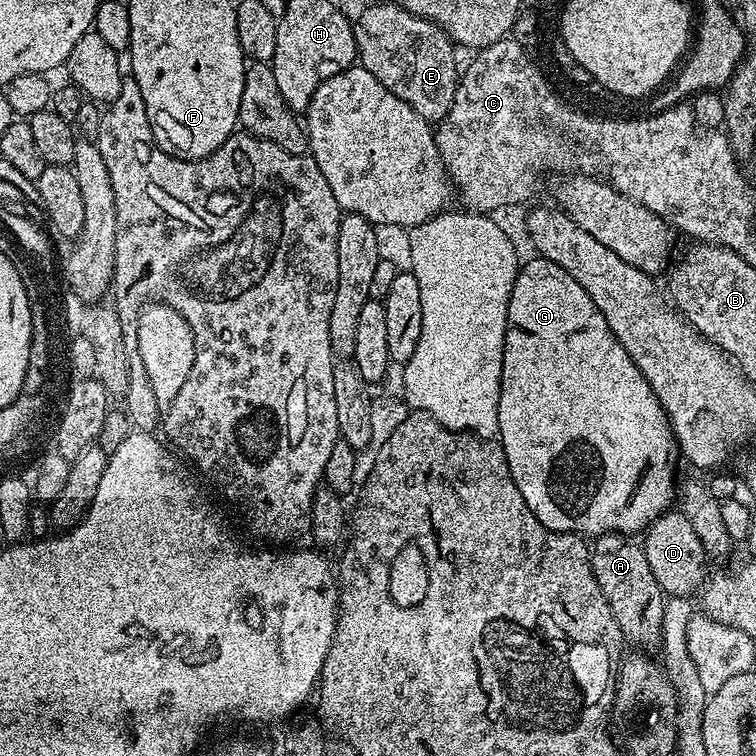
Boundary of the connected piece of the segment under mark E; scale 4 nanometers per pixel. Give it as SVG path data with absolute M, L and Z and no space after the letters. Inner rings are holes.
M395 2L388 4L372 4L360 17L355 17L356 29L356 55L359 67L370 70L390 94L402 98L409 106L419 114L422 119L429 122L439 122L448 115L452 99L453 62L452 53L449 51L448 42L444 40L441 32L432 28L432 23L427 22L421 16L410 14L402 6Z

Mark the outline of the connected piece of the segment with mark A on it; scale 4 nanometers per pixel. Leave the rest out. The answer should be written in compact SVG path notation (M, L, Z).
M608 533L597 537L592 544L591 566L602 592L607 596L611 612L618 622L625 641L657 645L660 641L662 616L665 614L665 593L651 573L643 547L630 541L627 535Z

